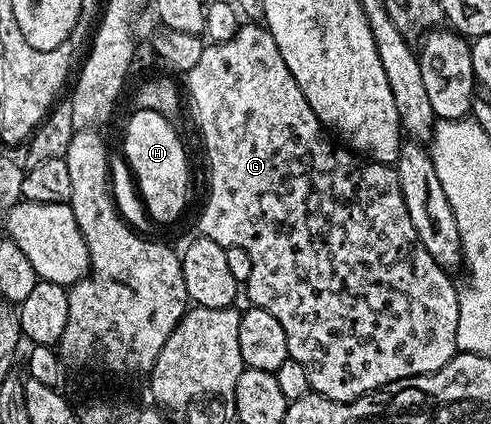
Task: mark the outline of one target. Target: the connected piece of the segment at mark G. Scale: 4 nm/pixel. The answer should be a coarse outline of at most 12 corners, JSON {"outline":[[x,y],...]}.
{"outline":[[271,32],[185,75],[198,232],[312,390],[436,373],[460,294]]}

